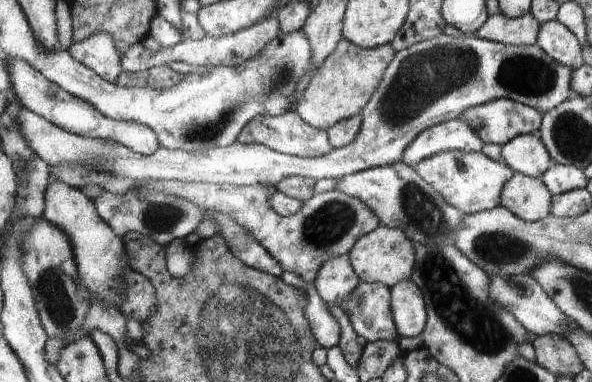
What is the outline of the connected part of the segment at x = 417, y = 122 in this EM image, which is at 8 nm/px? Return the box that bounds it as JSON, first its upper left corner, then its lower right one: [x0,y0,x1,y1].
[16,35,576,188]

